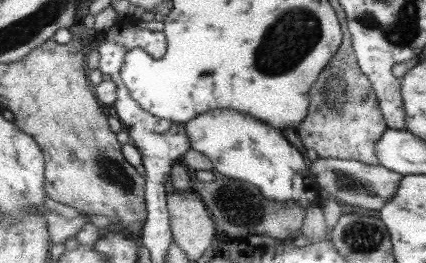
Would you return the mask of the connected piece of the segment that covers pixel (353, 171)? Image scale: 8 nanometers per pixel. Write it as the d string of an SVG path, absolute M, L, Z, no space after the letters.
M318 158L309 162L311 172L319 182L320 189L329 193L330 199L351 207L381 210L395 196L400 188L402 175L383 166L364 164L363 161Z

